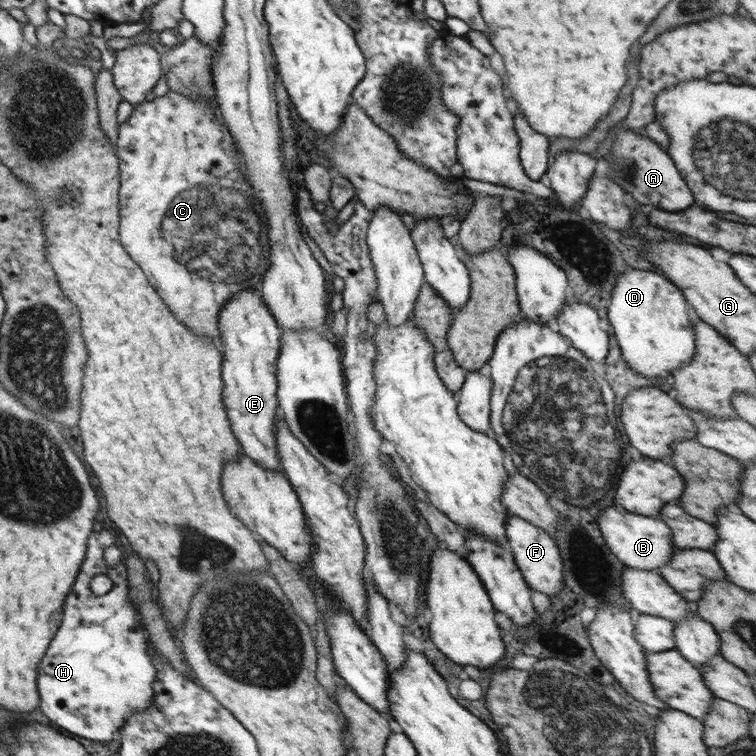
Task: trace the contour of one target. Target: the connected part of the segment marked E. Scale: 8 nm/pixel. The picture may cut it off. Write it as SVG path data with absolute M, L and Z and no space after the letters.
M242 289L236 294L220 314L220 332L225 342L223 378L225 383L225 407L229 412L229 421L233 433L237 437L240 448L246 456L253 458L261 467L272 472L283 472L283 467L277 453L277 440L275 435L275 420L279 414L277 396L278 356L280 356L281 336L283 329L270 312L263 296L254 289Z

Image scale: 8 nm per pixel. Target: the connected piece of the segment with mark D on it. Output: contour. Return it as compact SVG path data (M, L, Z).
M630 268L620 274L613 284L607 315L629 368L645 378L666 379L692 360L695 324L686 313L686 304L683 292L660 272Z

